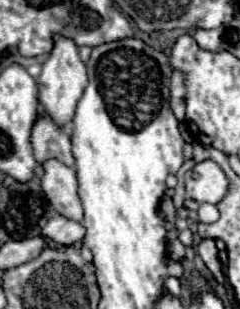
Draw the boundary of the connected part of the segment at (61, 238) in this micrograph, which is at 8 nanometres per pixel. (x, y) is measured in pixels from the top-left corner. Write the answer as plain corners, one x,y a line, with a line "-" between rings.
55,215
43,227
43,237
53,241
55,245
75,245
85,237
85,227
81,223

